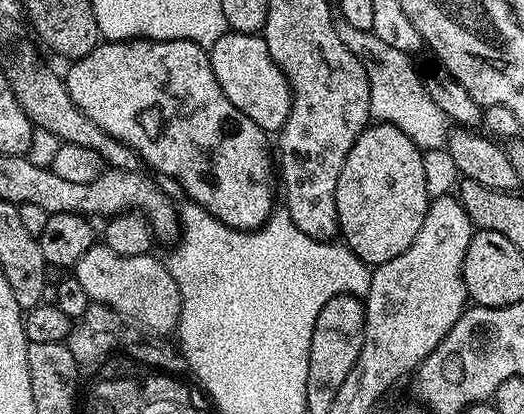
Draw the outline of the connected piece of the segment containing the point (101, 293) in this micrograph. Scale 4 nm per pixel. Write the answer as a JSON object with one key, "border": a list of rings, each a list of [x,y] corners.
{"border":[[[96,244],[74,266],[73,277],[79,281],[81,288],[85,288],[92,302],[100,302],[113,308],[124,318],[156,336],[171,336],[179,328],[181,292],[166,265],[151,257],[150,253],[145,253],[122,258],[114,254],[108,246]]]}

